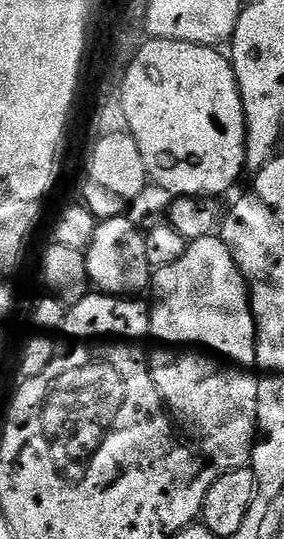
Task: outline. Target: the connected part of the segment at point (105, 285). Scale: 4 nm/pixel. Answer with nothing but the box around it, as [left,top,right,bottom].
[85,217,151,297]

